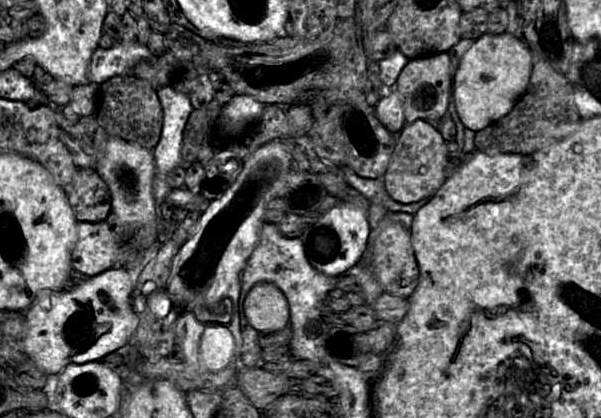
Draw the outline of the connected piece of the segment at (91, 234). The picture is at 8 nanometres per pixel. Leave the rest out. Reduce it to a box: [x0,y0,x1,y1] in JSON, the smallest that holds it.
[71,221,121,277]

